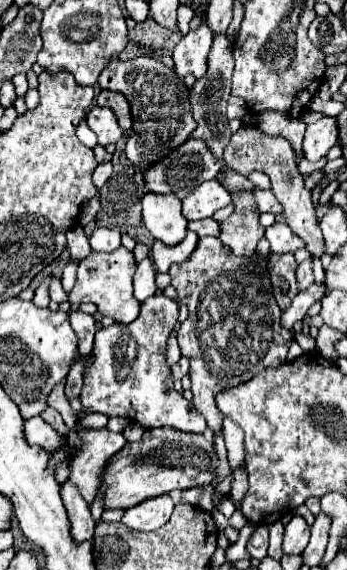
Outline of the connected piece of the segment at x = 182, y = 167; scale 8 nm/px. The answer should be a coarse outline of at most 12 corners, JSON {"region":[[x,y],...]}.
{"region":[[187,140],[145,172],[149,192],[189,196],[221,162]]}

